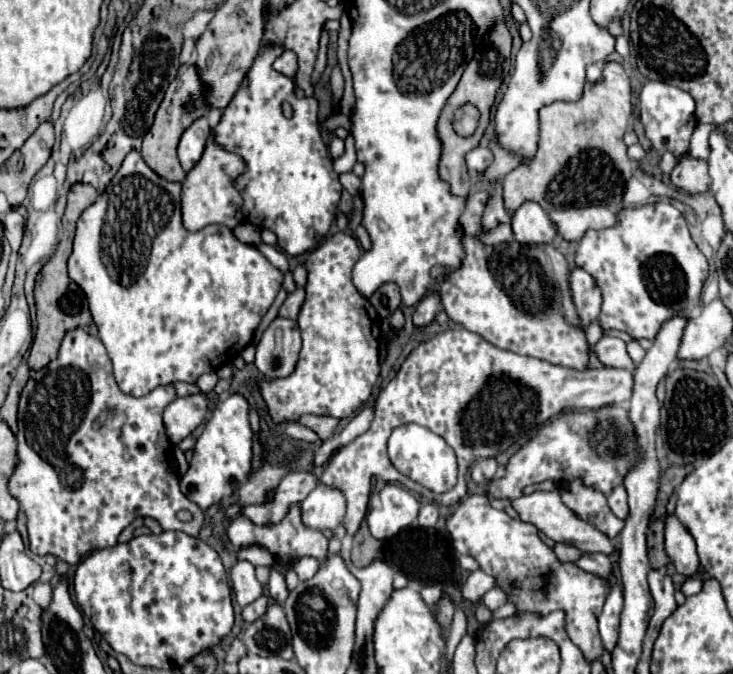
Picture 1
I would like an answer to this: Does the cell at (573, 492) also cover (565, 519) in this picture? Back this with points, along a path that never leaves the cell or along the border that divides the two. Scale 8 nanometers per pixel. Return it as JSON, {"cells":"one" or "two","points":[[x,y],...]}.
{"cells":"two","points":[[558,489],[561,500],[563,500],[564,505],[572,513],[575,513],[586,523],[591,523],[598,531],[611,538]]}

